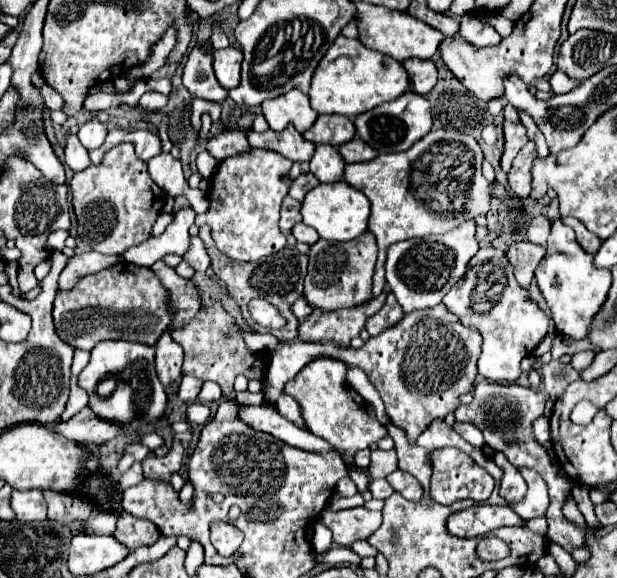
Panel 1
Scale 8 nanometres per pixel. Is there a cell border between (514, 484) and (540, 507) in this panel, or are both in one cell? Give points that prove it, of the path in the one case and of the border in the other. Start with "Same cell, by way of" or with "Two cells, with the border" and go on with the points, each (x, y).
Two cells, with the border (508, 504), (516, 504), (522, 502), (525, 499), (528, 486), (525, 482), (525, 479), (523, 478), (522, 473), (520, 473), (520, 469)

